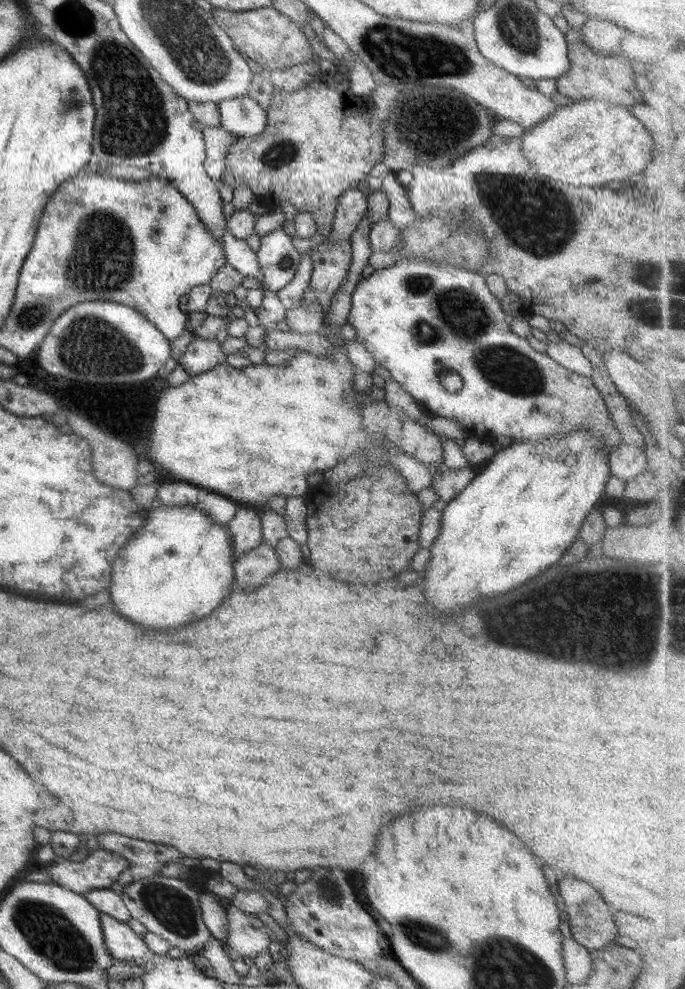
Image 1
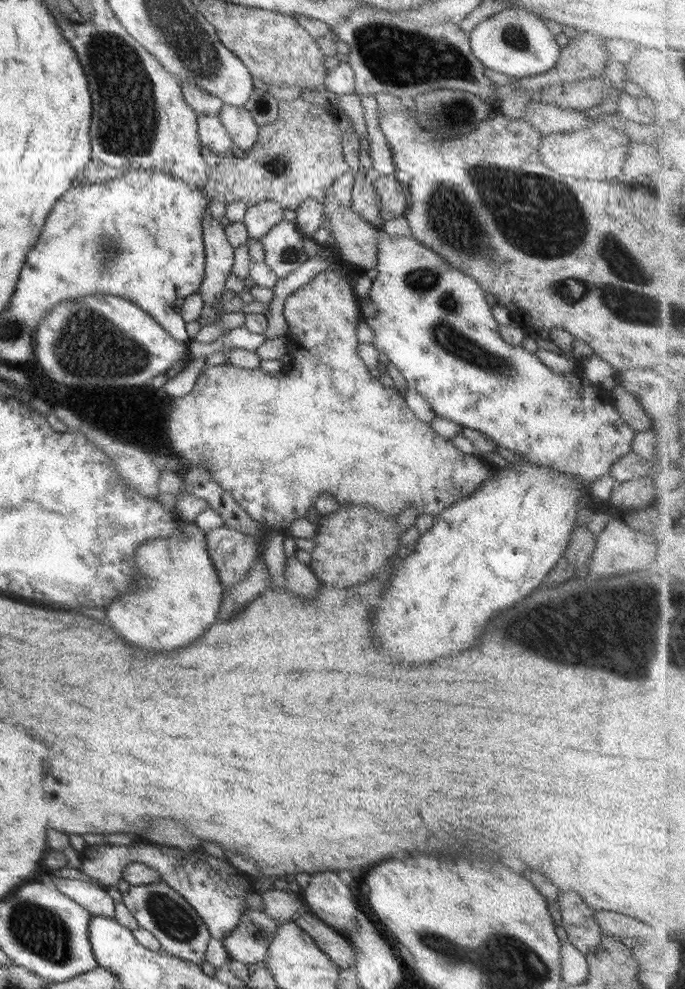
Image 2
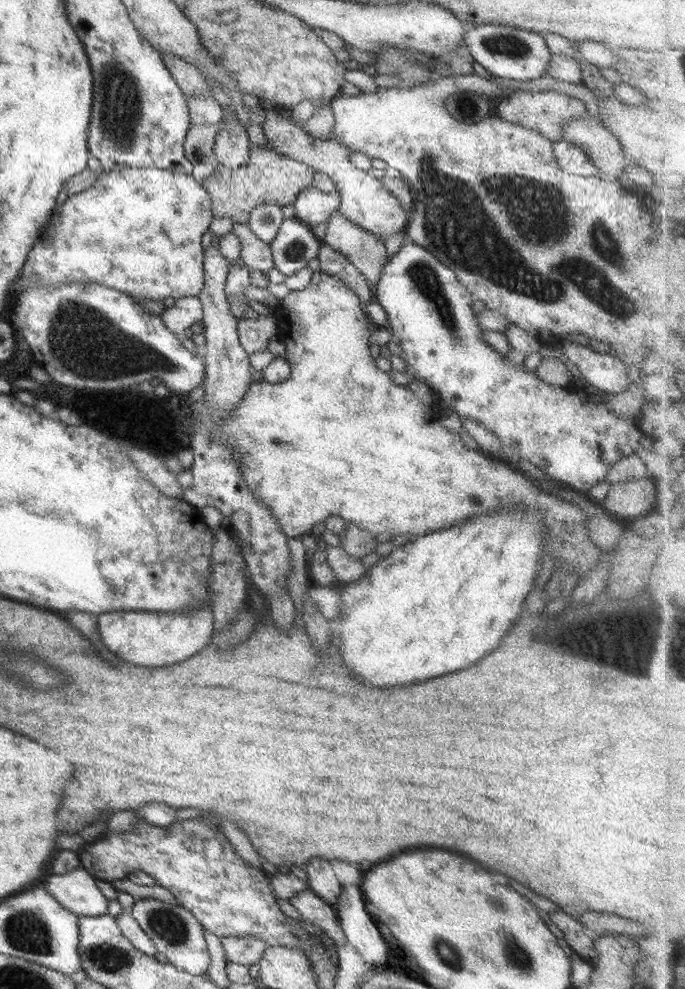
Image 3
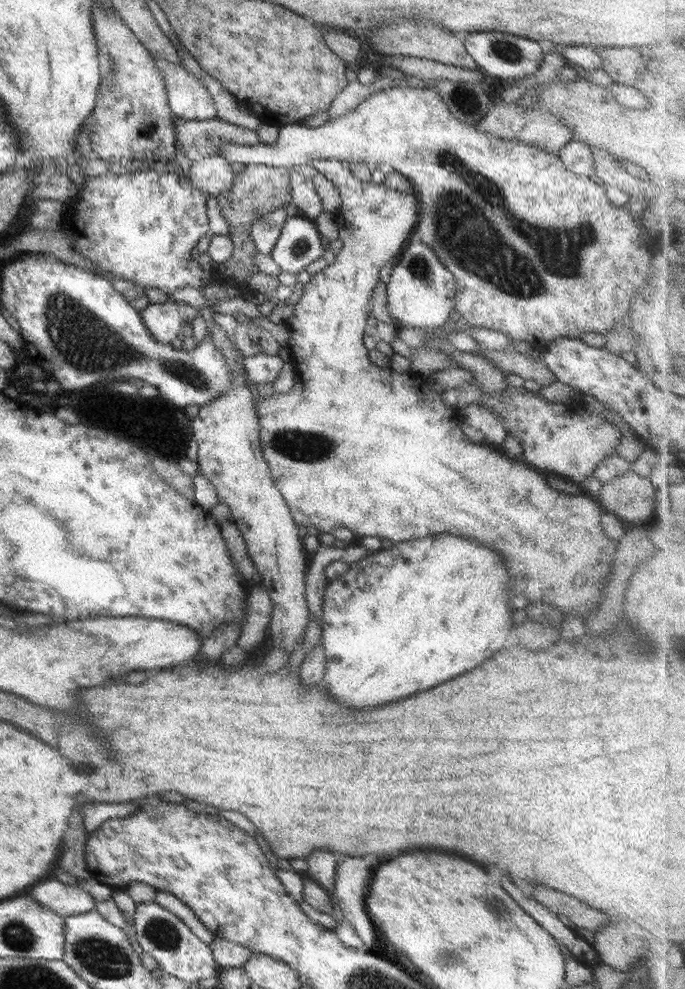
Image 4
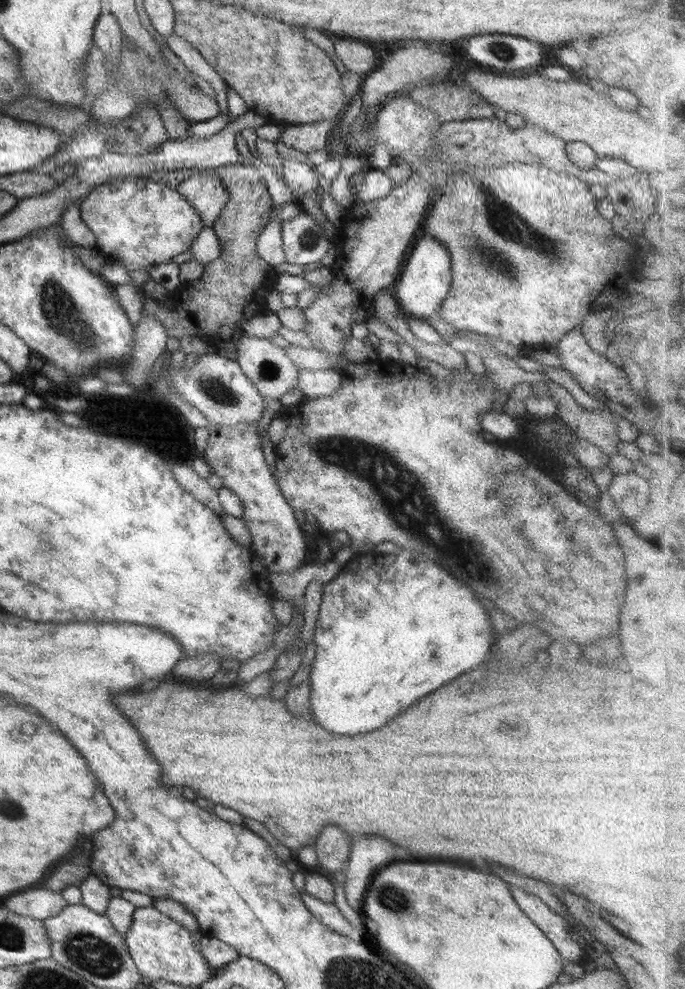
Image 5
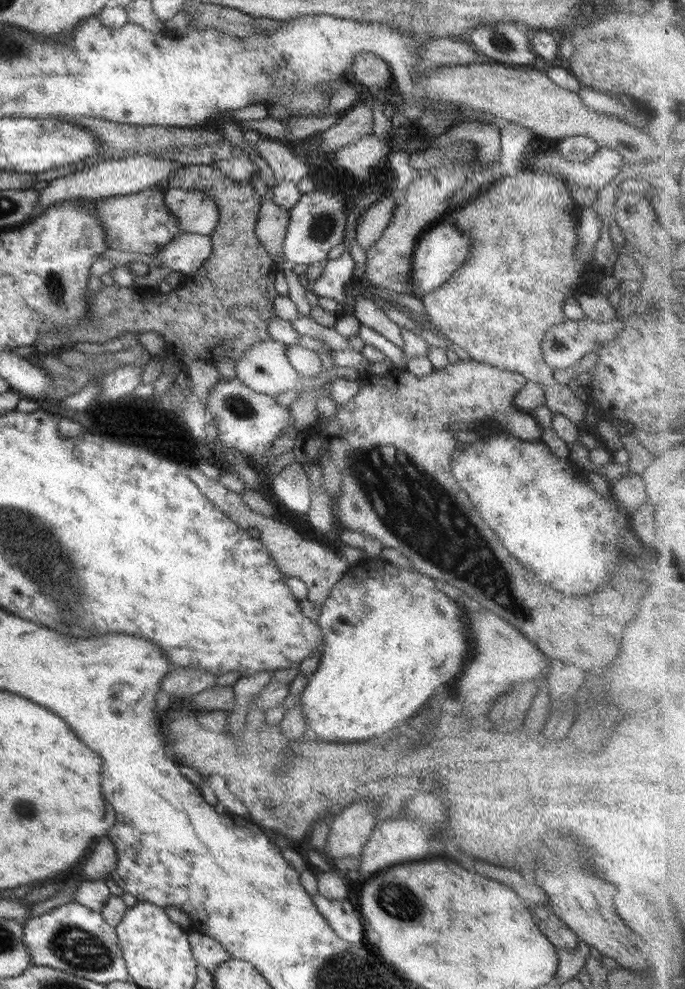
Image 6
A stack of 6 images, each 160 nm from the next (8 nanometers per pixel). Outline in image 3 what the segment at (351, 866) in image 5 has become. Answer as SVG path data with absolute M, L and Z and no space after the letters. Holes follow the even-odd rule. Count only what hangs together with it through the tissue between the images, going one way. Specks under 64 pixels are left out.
M343 886L339 893L339 906L336 917L340 922L344 938L347 939L355 950L364 958L367 968L374 966L387 967L385 954L387 946L365 911L361 900L360 888L357 886Z

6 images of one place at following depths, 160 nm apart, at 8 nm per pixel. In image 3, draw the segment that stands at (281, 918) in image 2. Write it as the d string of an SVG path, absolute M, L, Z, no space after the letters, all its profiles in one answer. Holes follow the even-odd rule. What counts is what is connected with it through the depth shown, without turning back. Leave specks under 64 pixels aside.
M306 888L293 898L289 898L288 901L301 914L303 921L311 923L314 927L319 926L335 945L343 944L345 938L336 913L313 891Z

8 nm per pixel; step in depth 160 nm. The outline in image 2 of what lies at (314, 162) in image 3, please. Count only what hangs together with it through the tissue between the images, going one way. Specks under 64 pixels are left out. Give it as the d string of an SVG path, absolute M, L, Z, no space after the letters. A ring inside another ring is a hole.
M355 174L349 198L349 209L358 214L365 222L381 229L383 220L380 217L380 198L375 192L373 183L365 174Z

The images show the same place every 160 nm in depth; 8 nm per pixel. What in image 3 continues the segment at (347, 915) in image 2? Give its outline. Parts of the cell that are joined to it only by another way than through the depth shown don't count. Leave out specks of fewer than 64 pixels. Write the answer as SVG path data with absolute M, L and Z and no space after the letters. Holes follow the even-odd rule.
M311 858L303 870L307 874L306 887L336 912L338 909L337 896L341 888L329 862L321 858Z

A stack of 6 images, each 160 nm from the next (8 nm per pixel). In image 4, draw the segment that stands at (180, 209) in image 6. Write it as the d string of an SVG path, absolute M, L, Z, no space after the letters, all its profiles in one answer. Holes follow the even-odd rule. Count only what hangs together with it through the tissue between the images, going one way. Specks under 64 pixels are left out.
M216 153L191 161L187 172L188 181L204 196L211 194L211 196L216 197L231 188L233 172L229 163Z

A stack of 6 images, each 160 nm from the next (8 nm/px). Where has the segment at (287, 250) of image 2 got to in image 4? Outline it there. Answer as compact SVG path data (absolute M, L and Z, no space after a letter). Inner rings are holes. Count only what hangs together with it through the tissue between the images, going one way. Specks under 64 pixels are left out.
M301 216L287 217L270 258L283 272L297 275L325 254L313 221Z

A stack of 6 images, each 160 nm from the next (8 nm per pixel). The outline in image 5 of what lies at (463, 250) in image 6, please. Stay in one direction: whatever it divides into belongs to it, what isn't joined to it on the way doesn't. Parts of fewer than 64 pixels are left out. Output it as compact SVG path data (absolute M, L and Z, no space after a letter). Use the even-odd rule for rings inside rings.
M420 233L414 239L394 283L393 296L402 315L423 320L429 316L435 316L436 308L443 302L451 286L449 256L449 251L429 233Z

